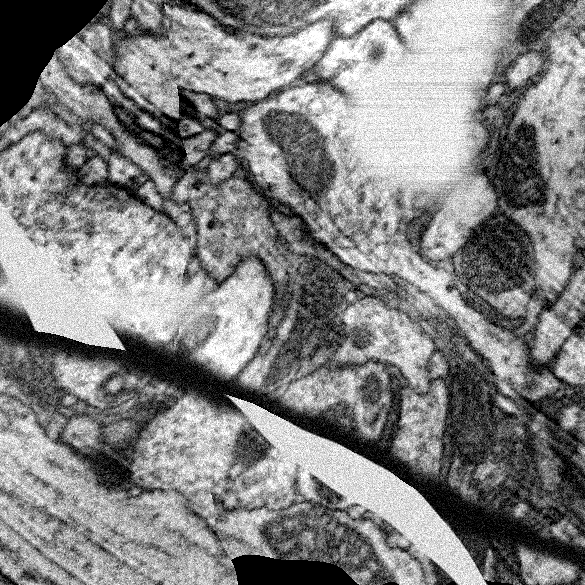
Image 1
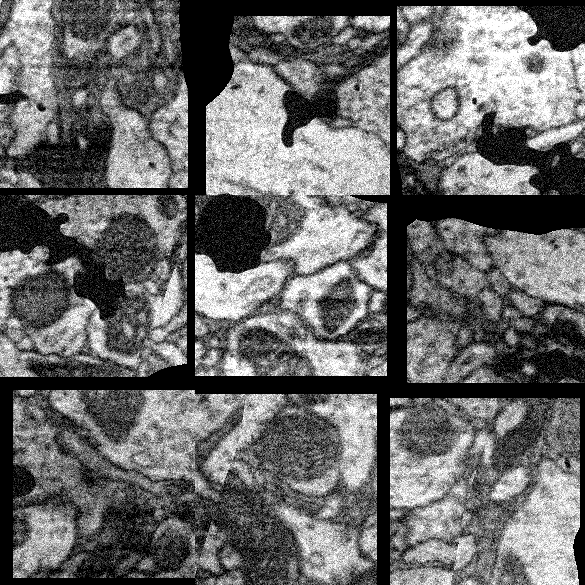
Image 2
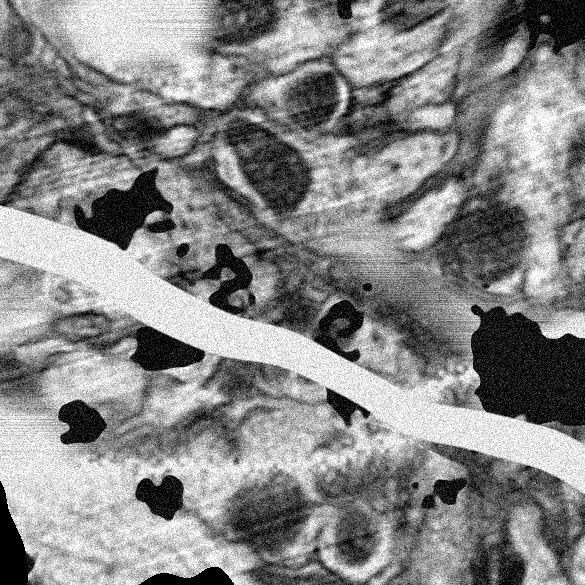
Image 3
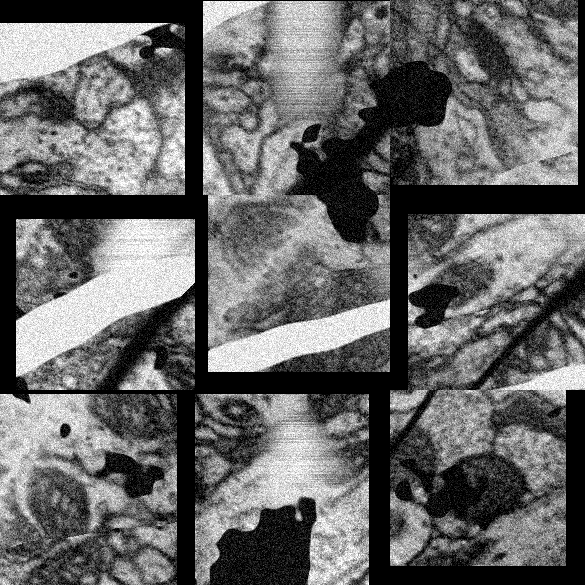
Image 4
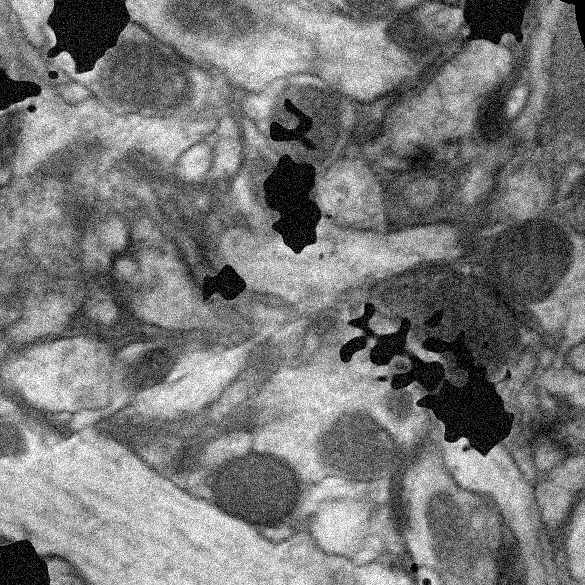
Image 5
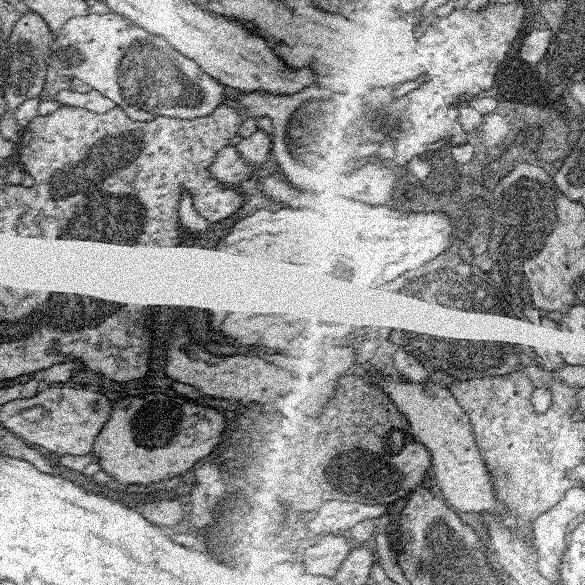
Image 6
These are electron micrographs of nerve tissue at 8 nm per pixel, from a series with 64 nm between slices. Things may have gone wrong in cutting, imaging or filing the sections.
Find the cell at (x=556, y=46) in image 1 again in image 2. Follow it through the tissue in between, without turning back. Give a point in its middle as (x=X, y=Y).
(x=544, y=568)

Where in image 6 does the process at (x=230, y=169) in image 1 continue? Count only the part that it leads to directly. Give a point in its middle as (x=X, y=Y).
(x=256, y=149)

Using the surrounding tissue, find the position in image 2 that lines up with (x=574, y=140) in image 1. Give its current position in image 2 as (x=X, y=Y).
(x=562, y=549)

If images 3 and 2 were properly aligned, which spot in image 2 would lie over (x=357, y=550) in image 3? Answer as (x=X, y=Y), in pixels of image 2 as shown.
(x=129, y=338)

